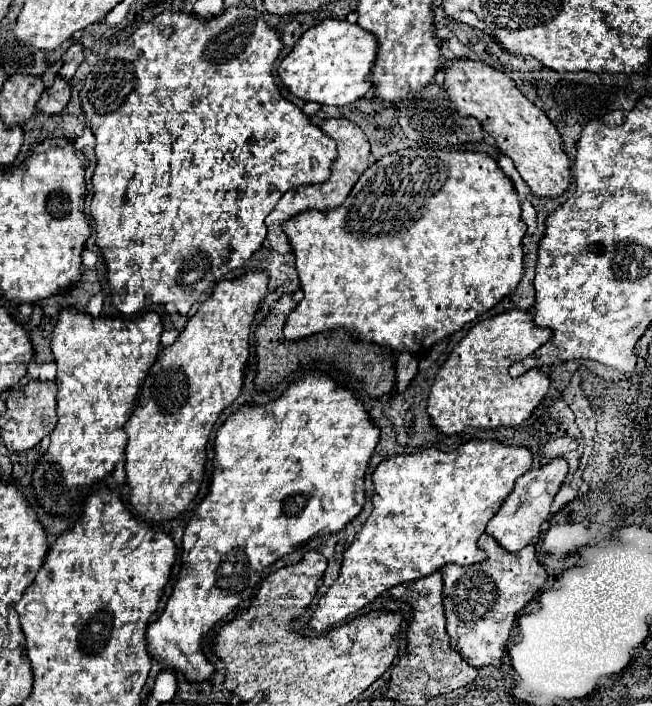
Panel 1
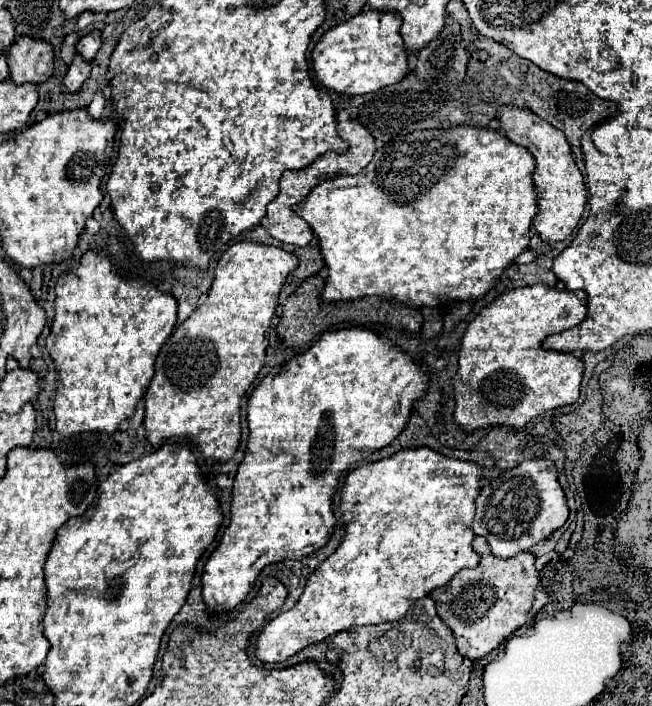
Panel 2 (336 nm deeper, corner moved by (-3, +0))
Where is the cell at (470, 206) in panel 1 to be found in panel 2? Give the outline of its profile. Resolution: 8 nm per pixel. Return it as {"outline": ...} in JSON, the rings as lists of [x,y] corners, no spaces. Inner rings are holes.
{"outline":[[[454,126],[446,130],[416,130],[408,136],[396,138],[384,146],[380,146],[374,152],[374,158],[366,168],[362,168],[358,174],[340,176],[340,178],[328,178],[316,184],[310,194],[294,206],[294,212],[304,218],[312,232],[320,240],[320,250],[324,256],[324,262],[330,268],[330,276],[326,280],[326,288],[322,292],[324,300],[354,300],[354,298],[366,298],[366,296],[380,296],[380,298],[396,298],[400,302],[412,304],[412,306],[438,306],[452,300],[468,300],[468,298],[482,298],[496,282],[496,278],[514,262],[518,254],[522,254],[530,240],[530,226],[534,216],[538,214],[538,194],[534,190],[534,174],[536,160],[534,156],[524,150],[522,146],[516,146],[510,142],[504,134],[488,128],[476,128],[476,126]]]}

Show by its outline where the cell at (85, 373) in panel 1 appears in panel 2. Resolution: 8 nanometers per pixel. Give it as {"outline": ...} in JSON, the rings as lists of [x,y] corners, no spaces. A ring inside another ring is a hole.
{"outline":[[[88,250],[76,268],[70,268],[56,284],[56,316],[46,338],[46,348],[60,372],[54,398],[56,428],[64,438],[80,432],[114,434],[122,420],[132,418],[138,400],[143,398],[152,376],[160,346],[176,324],[178,304],[168,292],[160,292],[144,278],[120,276],[108,250]]]}

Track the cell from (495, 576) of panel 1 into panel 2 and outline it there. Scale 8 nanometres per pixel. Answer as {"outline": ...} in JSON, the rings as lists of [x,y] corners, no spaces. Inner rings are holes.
{"outline":[[[474,536],[472,548],[480,552],[480,564],[472,570],[460,570],[446,586],[432,590],[430,598],[436,602],[438,616],[454,632],[458,652],[464,658],[478,660],[532,620],[550,598],[540,584],[534,554],[524,552],[508,560],[496,558],[482,536]]]}

